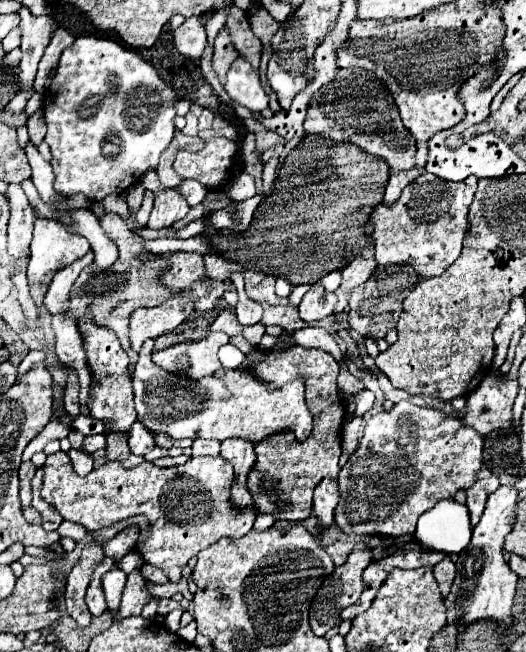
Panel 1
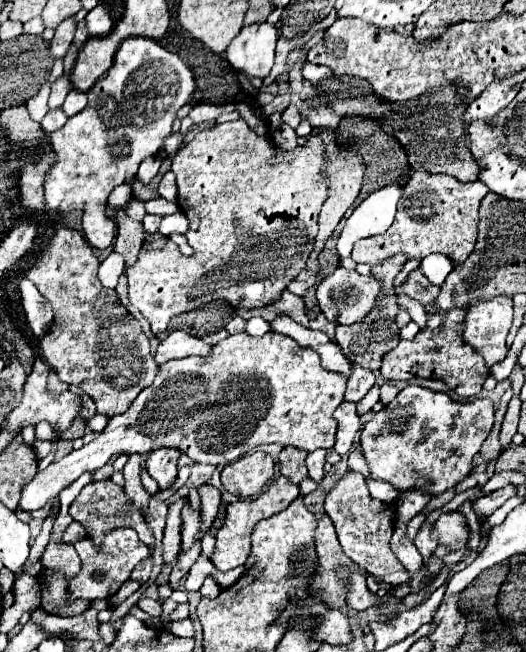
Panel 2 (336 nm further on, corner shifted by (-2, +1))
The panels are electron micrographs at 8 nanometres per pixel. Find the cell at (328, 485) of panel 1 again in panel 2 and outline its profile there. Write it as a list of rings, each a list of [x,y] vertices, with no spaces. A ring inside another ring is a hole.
[[[317,449],[313,453],[307,455],[307,469],[309,469],[309,477],[315,481],[315,483],[321,483],[325,471],[323,471],[323,465],[325,465],[325,449]]]

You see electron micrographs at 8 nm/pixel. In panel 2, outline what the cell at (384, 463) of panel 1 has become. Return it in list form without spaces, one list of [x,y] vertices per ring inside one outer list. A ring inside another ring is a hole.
[[[407,385],[389,405],[385,405],[361,431],[361,449],[369,465],[369,475],[377,481],[391,483],[397,491],[423,491],[437,497],[449,487],[467,479],[473,471],[473,455],[487,439],[493,425],[493,403],[489,399],[475,399],[471,403],[457,403],[447,393],[435,393],[419,385]]]

